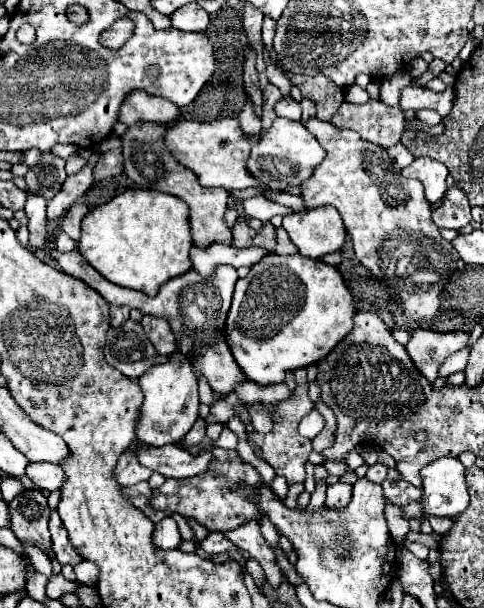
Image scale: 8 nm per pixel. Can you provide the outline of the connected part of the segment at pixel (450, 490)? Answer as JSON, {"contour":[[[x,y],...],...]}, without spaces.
{"contour":[[[442,457],[428,463],[422,471],[422,505],[426,515],[456,517],[468,507],[464,465],[458,459]]]}

